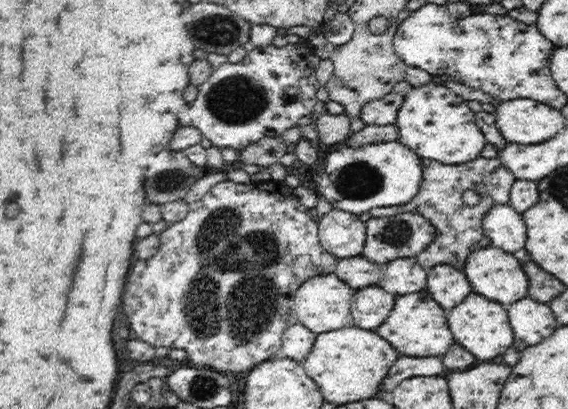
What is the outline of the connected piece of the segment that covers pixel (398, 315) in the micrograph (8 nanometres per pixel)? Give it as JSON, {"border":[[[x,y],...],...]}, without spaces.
{"border":[[[425,290],[397,299],[389,319],[379,326],[377,333],[397,349],[397,355],[407,355],[407,357],[441,357],[453,343],[453,335],[449,331],[445,311],[429,297]]]}

